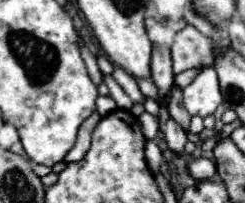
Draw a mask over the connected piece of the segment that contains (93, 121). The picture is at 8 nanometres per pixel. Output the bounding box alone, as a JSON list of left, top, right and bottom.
[65,111,101,163]

